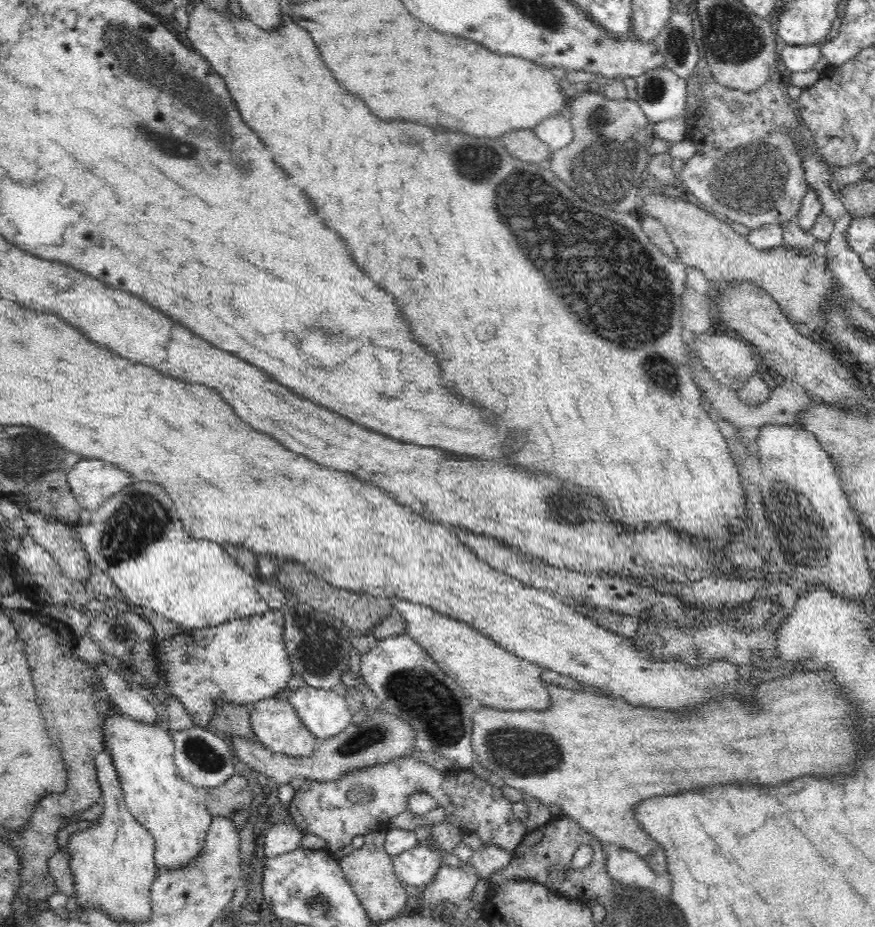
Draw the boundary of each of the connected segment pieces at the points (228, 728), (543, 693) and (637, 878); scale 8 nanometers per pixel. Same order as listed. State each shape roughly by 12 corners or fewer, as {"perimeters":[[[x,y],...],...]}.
{"perimeters":[[[218,701],[211,725],[224,737],[257,738],[250,707]],[[391,601],[413,638],[472,700],[544,710],[546,668],[464,620]],[[608,847],[606,871],[621,885],[654,889],[656,873],[631,849]]]}

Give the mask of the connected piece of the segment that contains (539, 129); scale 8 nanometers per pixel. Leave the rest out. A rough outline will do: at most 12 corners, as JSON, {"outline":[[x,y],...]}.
{"outline":[[544,118],[534,132],[552,154],[573,139],[571,119]]}

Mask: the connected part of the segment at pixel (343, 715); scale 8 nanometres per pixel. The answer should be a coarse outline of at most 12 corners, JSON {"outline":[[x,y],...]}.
{"outline":[[307,685],[287,699],[321,741],[342,733],[353,714],[345,697]]}

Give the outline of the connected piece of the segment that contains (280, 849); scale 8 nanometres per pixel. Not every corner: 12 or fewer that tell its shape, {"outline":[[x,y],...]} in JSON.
{"outline":[[293,819],[275,822],[265,836],[265,856],[300,848]]}

